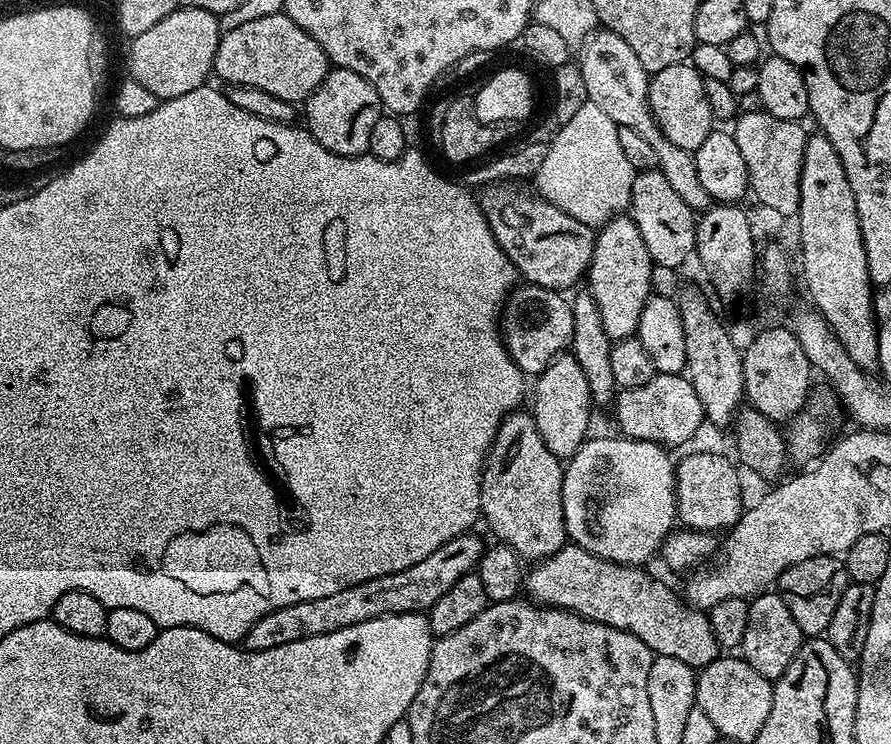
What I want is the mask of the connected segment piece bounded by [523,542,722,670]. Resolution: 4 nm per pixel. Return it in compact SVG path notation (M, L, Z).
M568 542L553 556L533 563L527 569L523 587L541 606L564 608L588 620L634 634L657 656L678 658L678 662L686 662L686 666L697 670L719 660L722 649L718 638L714 638L714 630L710 630L707 615L681 597L680 601L674 589L644 571L648 570L595 556Z

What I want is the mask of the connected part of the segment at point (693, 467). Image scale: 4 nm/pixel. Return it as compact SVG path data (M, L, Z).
M692 452L675 461L676 515L685 529L720 534L739 522L746 501L740 485L741 469L733 464L720 452Z

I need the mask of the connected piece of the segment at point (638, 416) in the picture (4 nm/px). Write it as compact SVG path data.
M657 372L654 378L650 378L650 382L646 382L646 386L619 389L614 397L615 408L616 420L621 428L619 431L630 440L649 440L665 446L684 444L700 427L705 427L706 424L702 401L698 398L698 394L694 394L694 386L684 374L675 376Z

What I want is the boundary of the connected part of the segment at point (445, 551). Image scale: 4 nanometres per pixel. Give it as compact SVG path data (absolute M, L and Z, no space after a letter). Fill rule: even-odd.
M465 534L438 546L434 554L426 554L422 562L414 562L414 566L406 566L406 570L398 570L382 578L370 578L370 582L362 582L358 586L346 586L346 590L338 590L338 594L330 594L326 598L282 606L258 618L258 622L250 626L242 641L243 647L249 652L270 650L274 646L286 646L286 642L298 642L298 638L318 638L318 634L334 634L334 630L346 630L346 626L384 616L387 612L427 613L434 602L438 602L438 598L442 598L442 594L446 594L446 590L454 586L454 582L469 575L479 565L486 544L472 535Z

